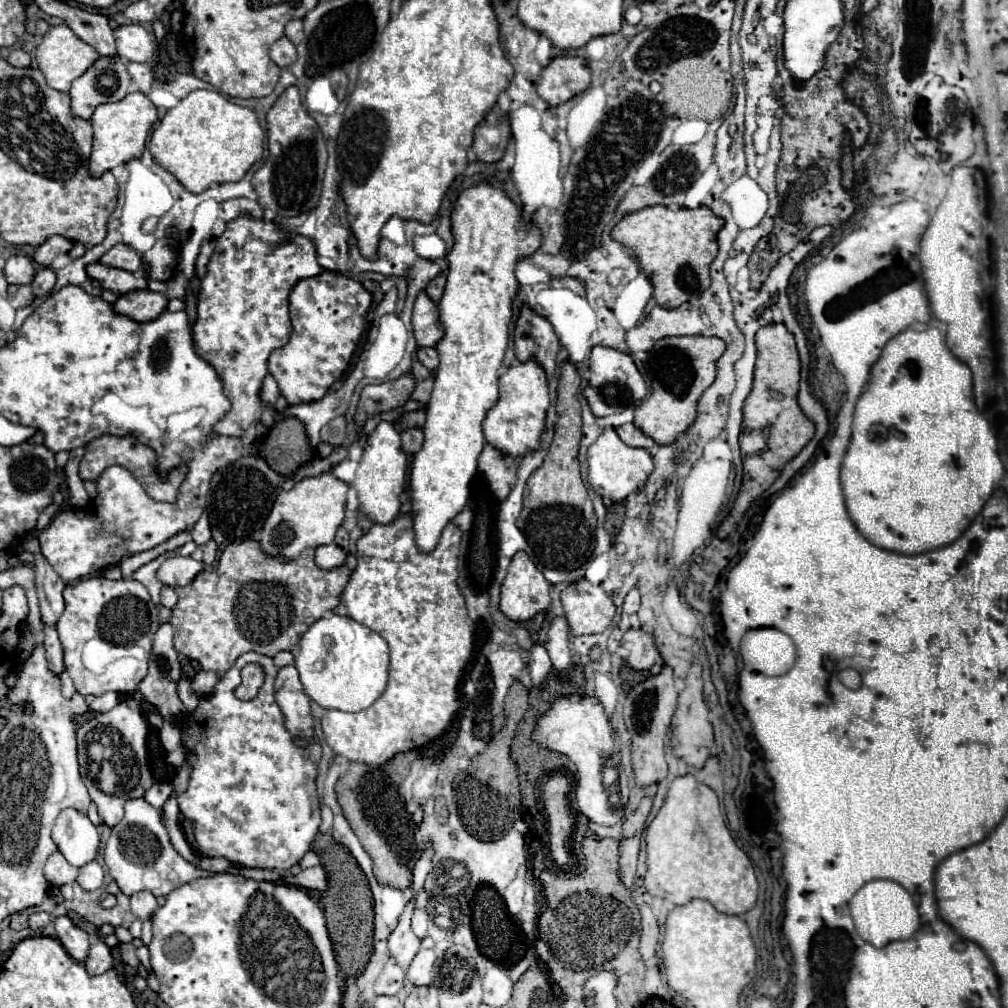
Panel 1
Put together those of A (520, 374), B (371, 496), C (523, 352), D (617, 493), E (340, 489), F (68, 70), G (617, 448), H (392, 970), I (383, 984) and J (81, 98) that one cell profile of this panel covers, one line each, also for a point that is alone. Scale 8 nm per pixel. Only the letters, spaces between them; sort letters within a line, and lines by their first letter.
A
B
C
D G
E
F
H I
J

